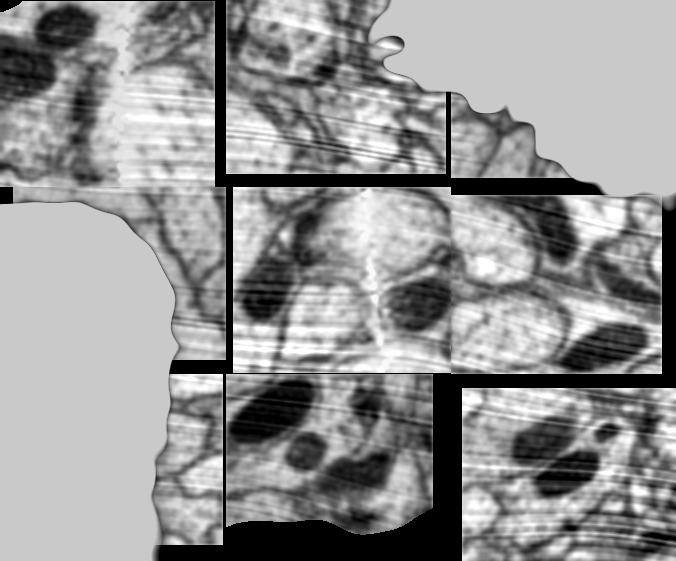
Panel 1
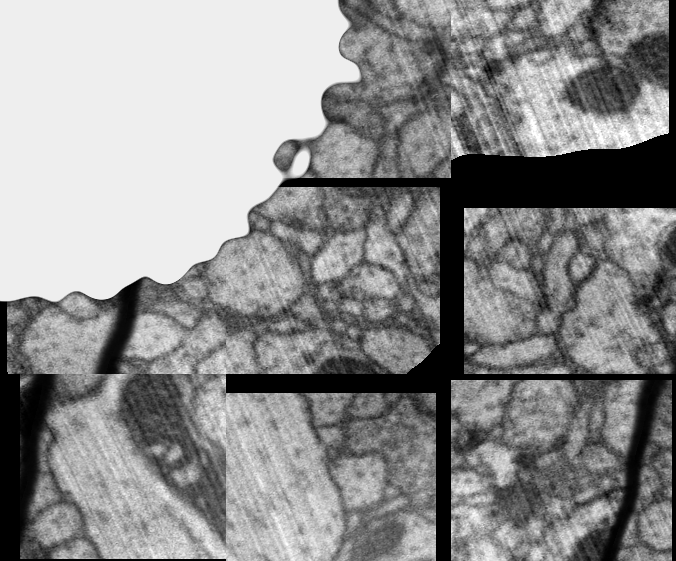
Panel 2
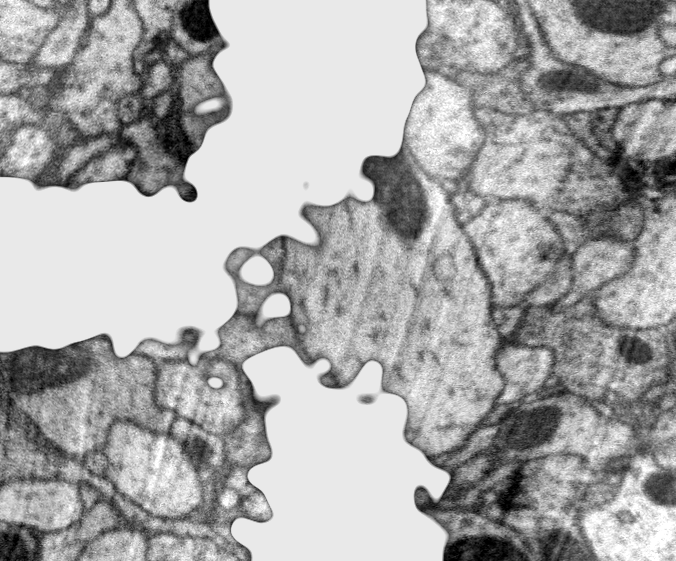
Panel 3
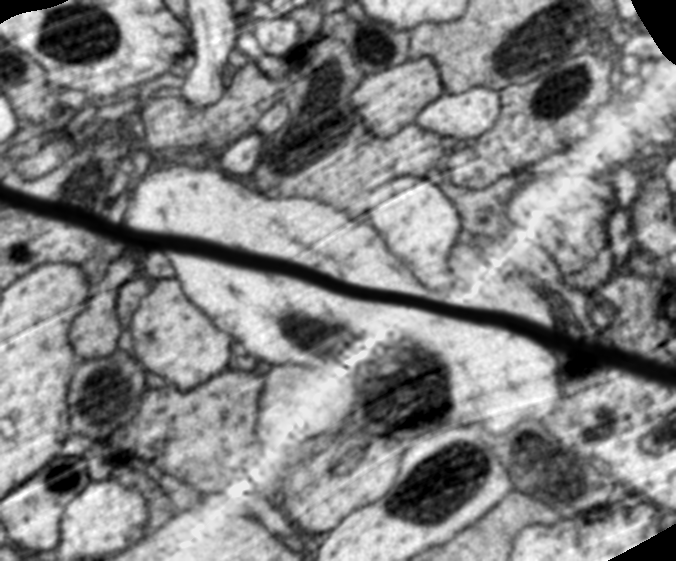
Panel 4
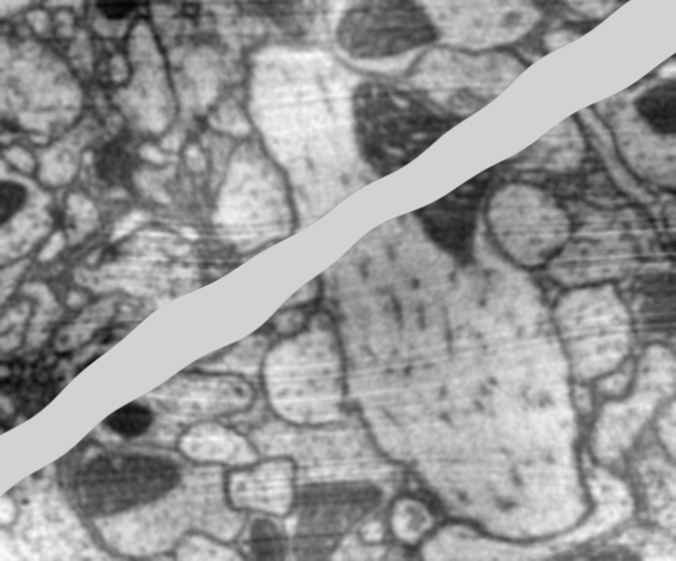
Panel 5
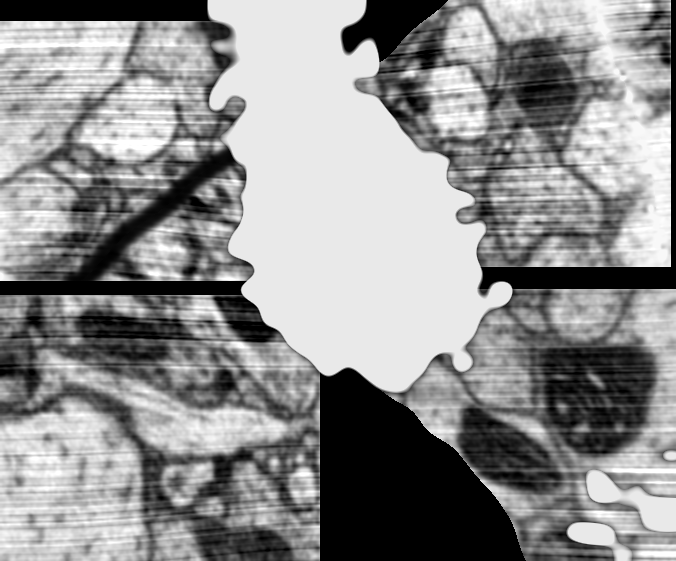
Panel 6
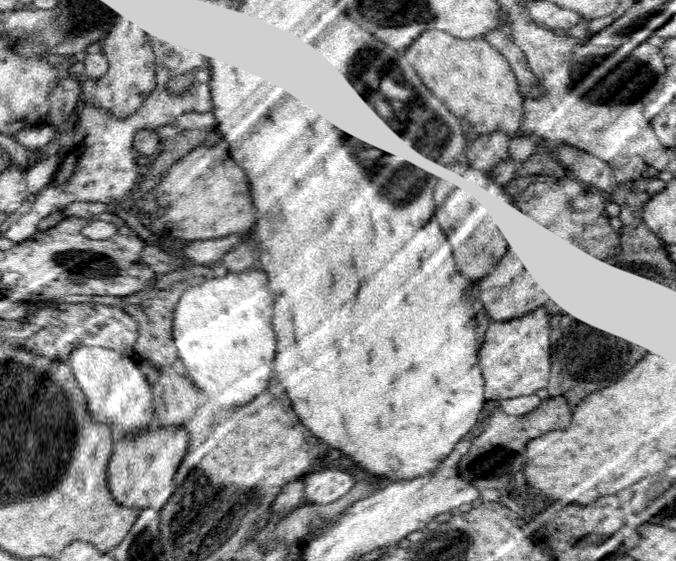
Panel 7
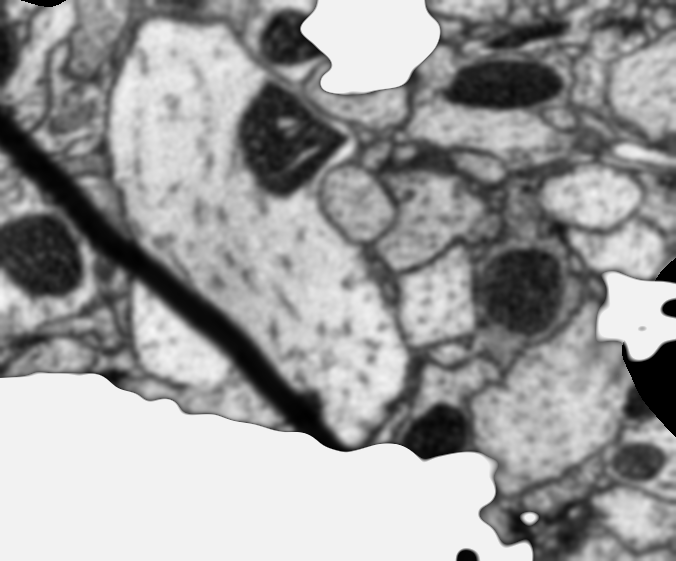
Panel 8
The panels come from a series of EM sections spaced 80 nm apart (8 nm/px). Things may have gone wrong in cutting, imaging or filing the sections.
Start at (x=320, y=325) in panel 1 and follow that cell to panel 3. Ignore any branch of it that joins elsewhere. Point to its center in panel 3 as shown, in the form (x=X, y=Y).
(x=654, y=129)

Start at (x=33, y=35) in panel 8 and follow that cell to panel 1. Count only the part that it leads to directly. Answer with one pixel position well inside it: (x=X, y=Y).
(x=364, y=124)

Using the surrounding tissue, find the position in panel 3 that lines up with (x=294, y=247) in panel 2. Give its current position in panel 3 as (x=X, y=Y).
(x=205, y=454)

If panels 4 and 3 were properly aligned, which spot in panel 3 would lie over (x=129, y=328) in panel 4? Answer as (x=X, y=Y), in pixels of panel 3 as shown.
(x=563, y=261)

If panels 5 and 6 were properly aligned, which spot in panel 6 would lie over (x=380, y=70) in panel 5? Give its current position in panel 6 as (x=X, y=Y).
(x=549, y=434)

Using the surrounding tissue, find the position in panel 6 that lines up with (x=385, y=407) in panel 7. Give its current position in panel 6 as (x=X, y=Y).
(x=75, y=516)

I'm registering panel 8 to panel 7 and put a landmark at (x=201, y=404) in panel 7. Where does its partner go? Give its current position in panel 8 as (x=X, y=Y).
(x=172, y=386)

